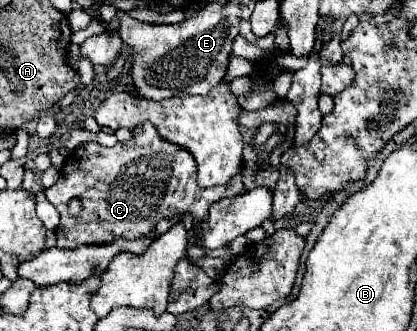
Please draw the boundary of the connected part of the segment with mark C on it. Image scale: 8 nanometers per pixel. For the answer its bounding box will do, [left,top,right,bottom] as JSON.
[45,123,245,249]

